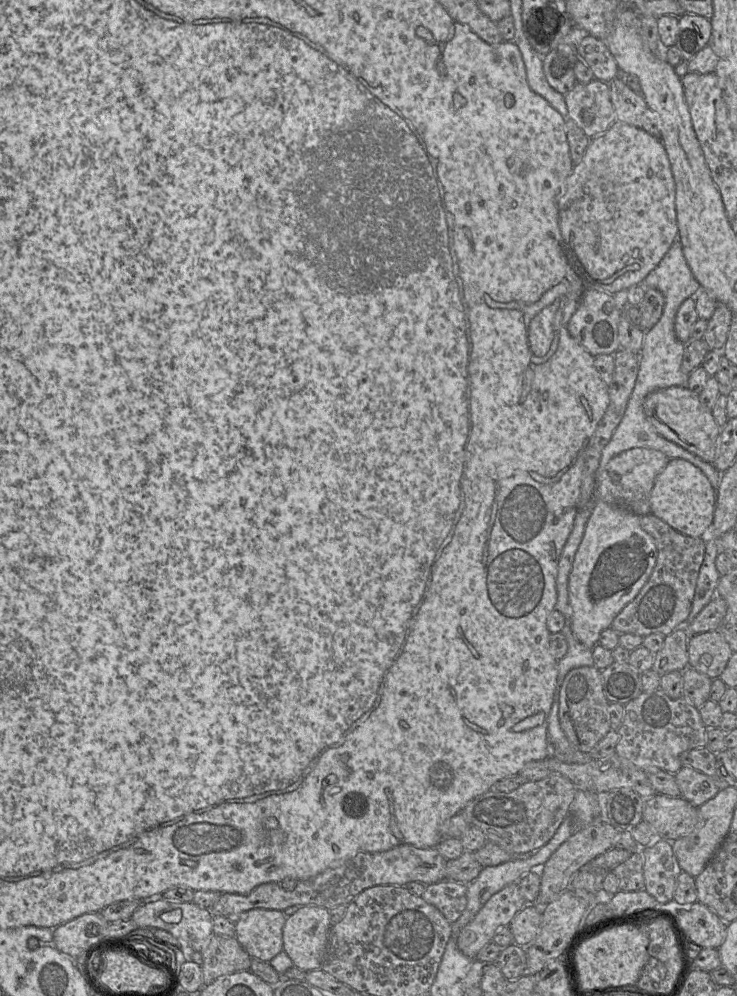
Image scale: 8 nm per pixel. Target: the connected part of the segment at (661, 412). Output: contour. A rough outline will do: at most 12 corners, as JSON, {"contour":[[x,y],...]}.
{"contour":[[656,390],[643,410],[661,437],[712,464],[721,428],[698,394]]}

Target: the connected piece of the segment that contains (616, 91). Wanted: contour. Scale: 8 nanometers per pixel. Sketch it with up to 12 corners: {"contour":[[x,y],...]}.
{"contour":[[618,78],[609,85],[617,121],[641,128],[644,98]]}

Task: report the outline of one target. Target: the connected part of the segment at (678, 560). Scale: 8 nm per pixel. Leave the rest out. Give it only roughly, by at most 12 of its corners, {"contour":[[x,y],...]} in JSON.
{"contour":[[653,514],[655,567],[614,618],[619,634],[688,623],[706,543]]}

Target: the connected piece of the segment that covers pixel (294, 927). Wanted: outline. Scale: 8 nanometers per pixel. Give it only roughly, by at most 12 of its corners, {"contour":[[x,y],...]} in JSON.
{"contour":[[300,906],[286,917],[283,951],[293,967],[321,969],[329,909]]}

